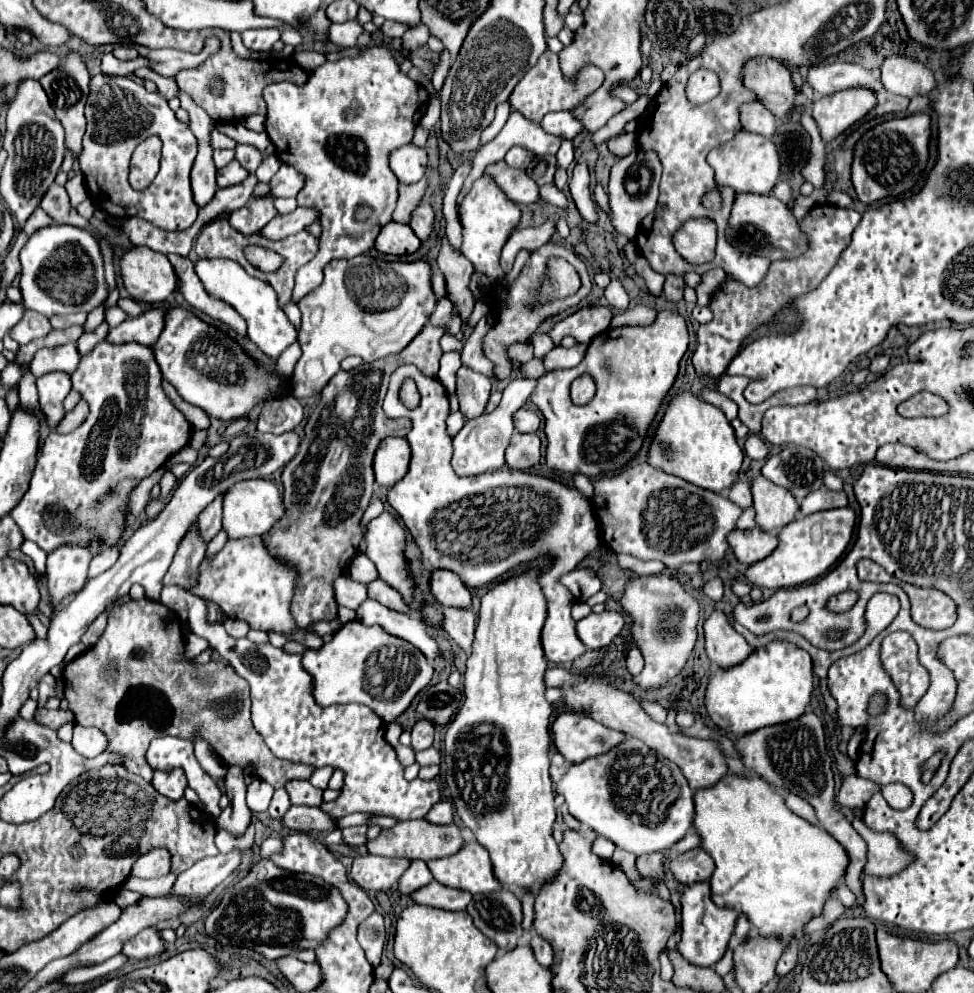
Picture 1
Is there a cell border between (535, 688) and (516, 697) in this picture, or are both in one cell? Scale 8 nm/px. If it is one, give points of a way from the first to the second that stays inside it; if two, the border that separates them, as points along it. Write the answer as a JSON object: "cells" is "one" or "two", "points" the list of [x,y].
{"cells":"one","points":[[517,700]]}

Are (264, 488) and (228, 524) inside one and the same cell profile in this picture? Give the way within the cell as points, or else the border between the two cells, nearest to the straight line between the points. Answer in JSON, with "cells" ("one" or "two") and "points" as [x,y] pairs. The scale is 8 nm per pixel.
{"cells":"one","points":[[244,507]]}

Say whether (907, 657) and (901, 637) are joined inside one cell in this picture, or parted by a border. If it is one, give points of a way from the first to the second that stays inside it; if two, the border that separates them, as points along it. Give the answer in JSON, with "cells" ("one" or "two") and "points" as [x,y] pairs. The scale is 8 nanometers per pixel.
{"cells":"one","points":[[906,655]]}

